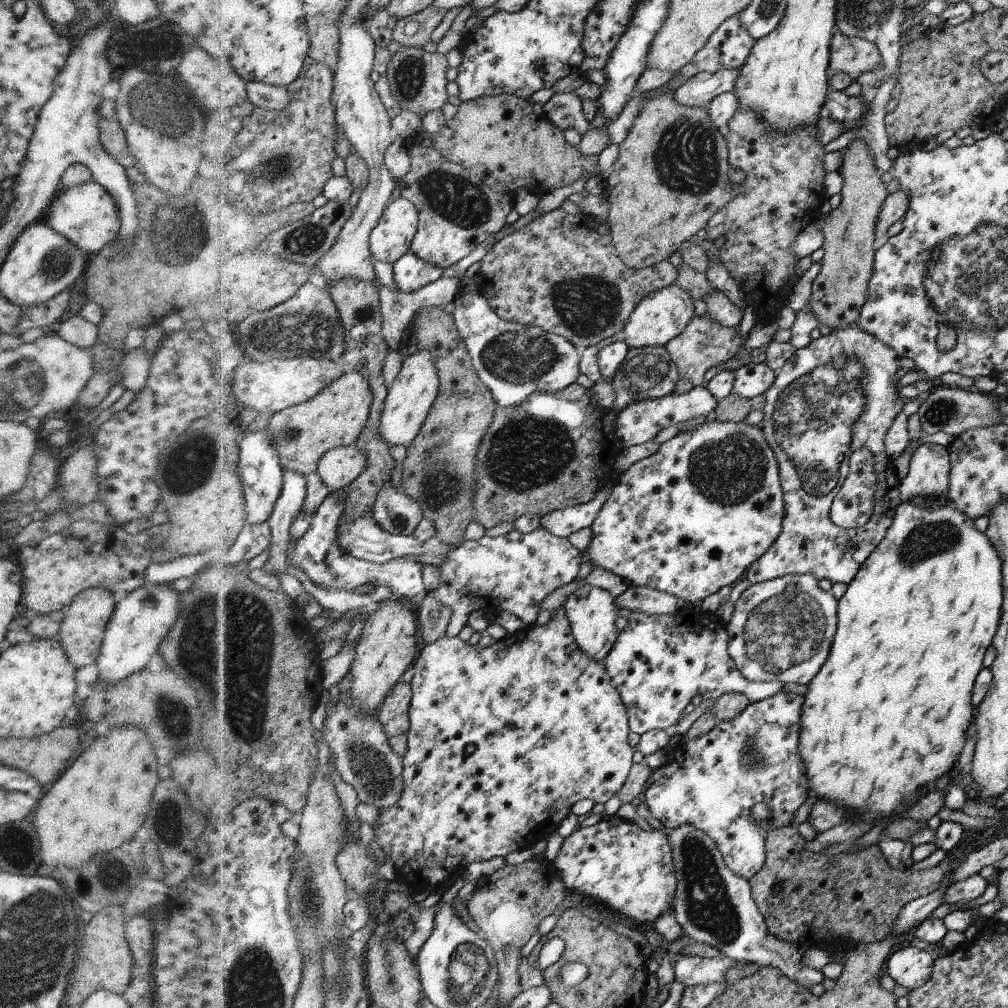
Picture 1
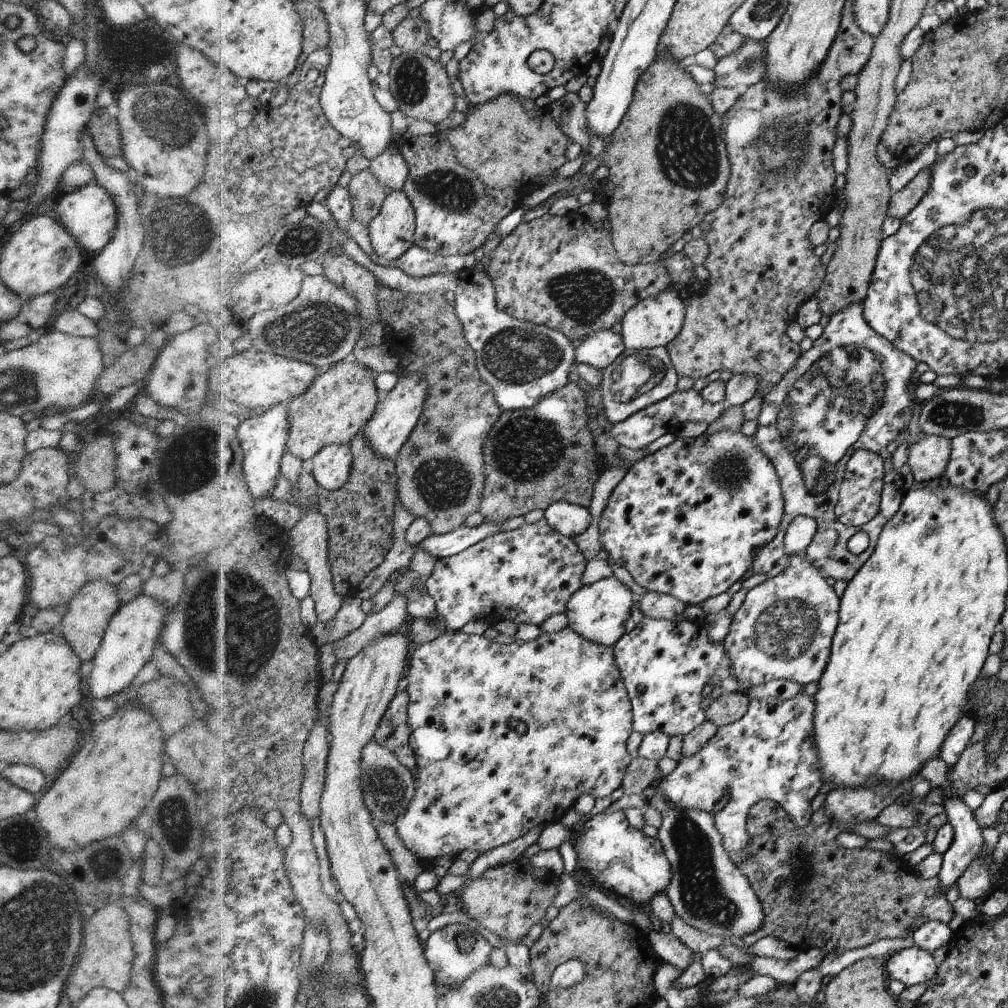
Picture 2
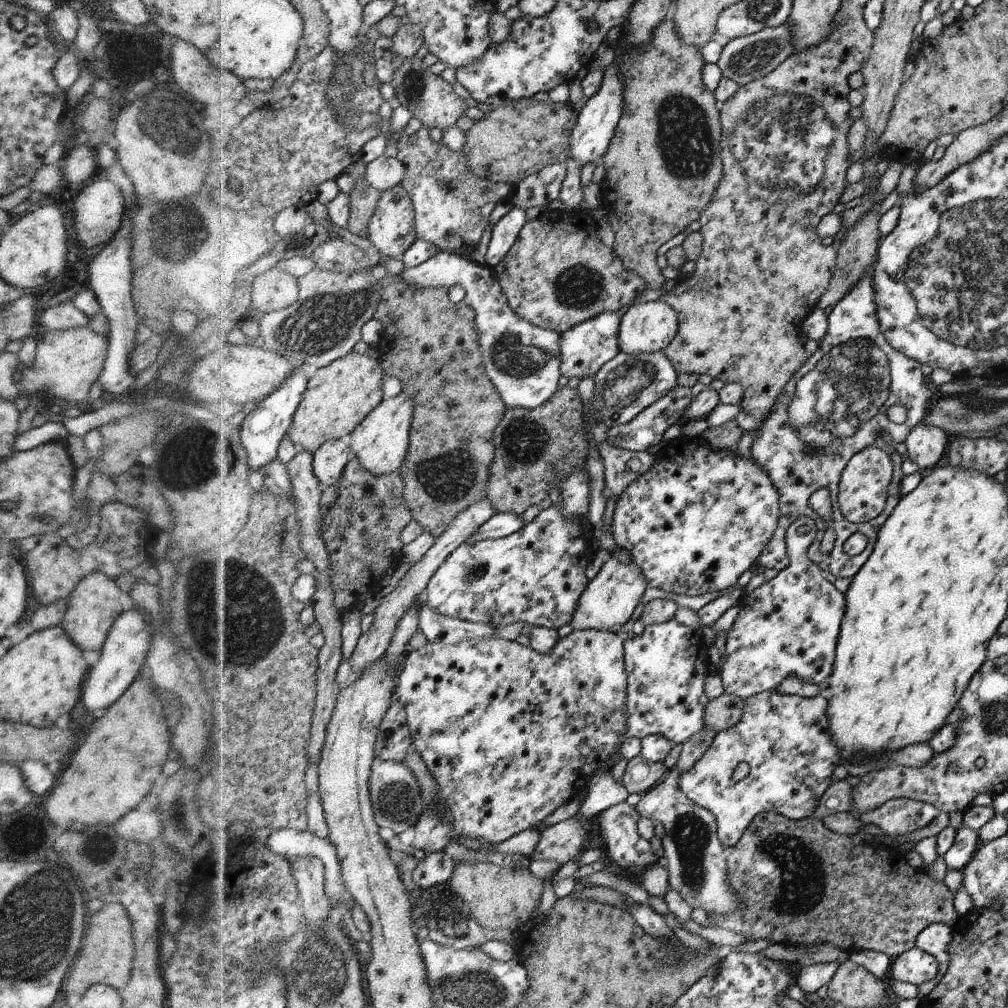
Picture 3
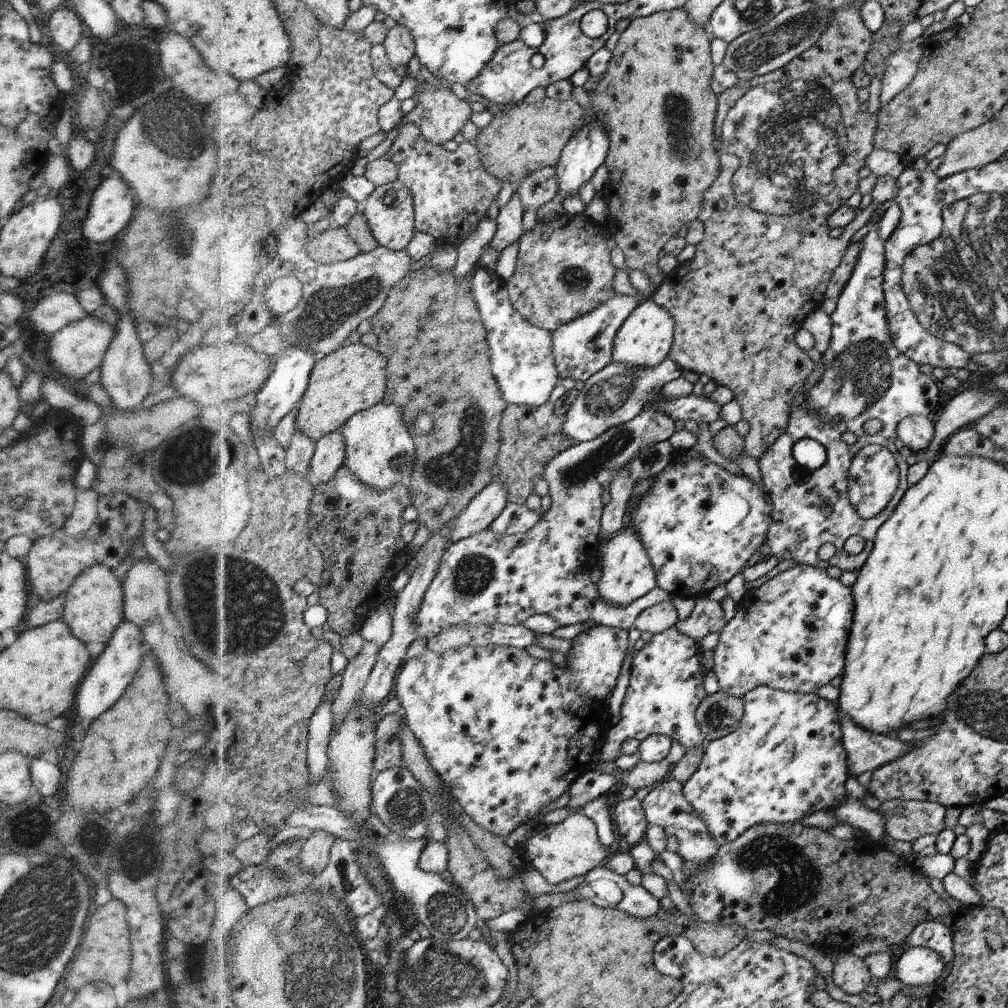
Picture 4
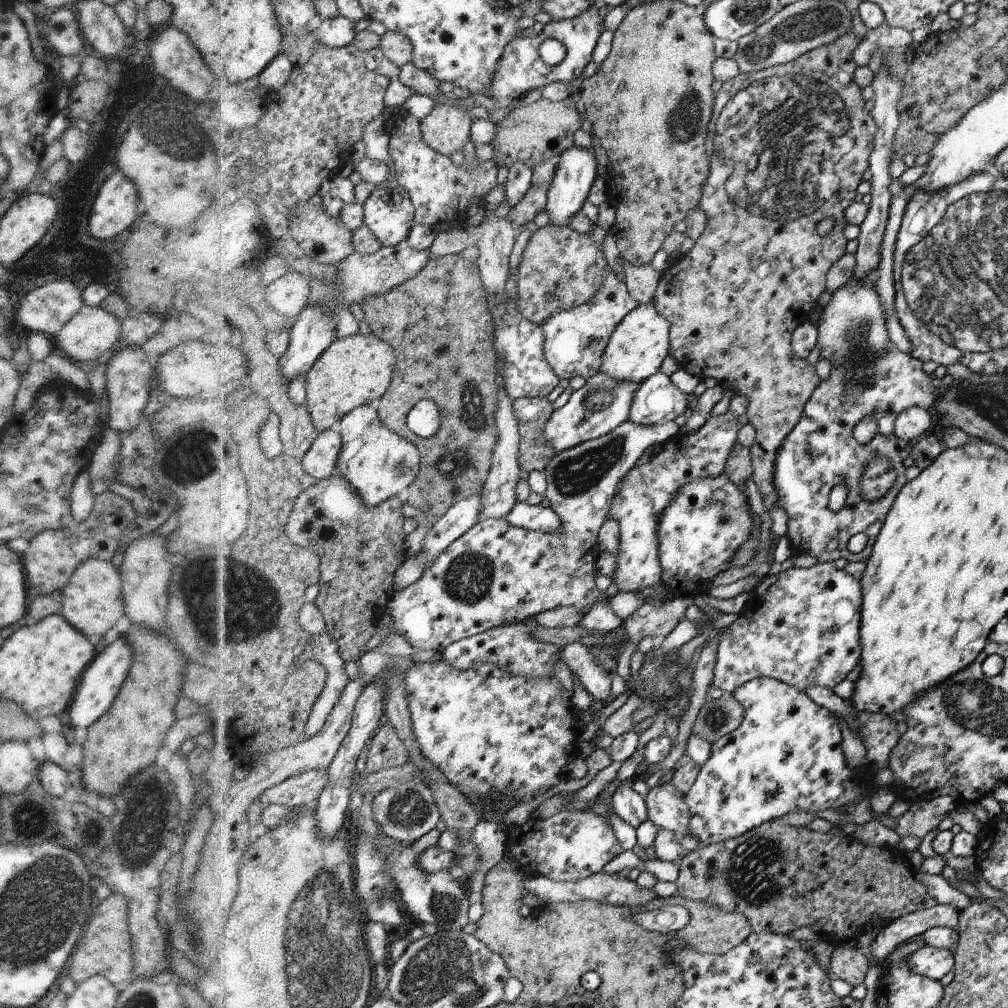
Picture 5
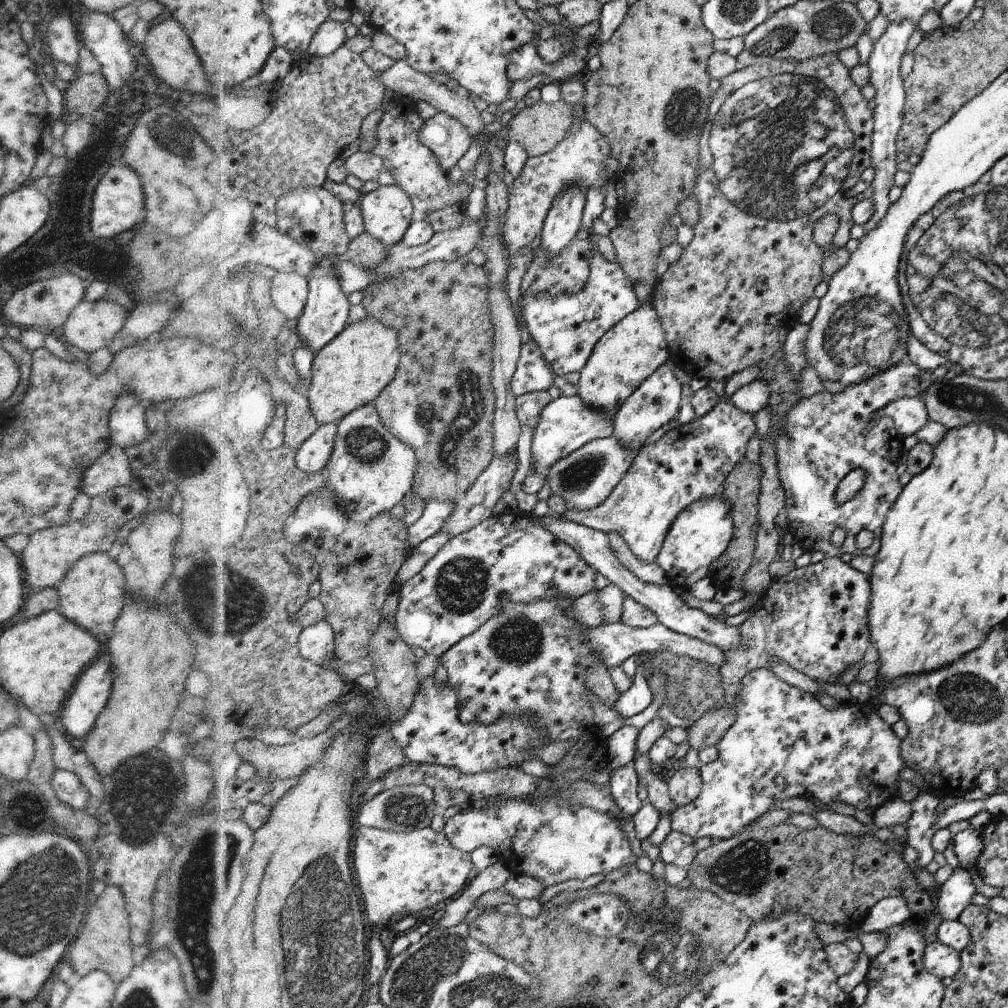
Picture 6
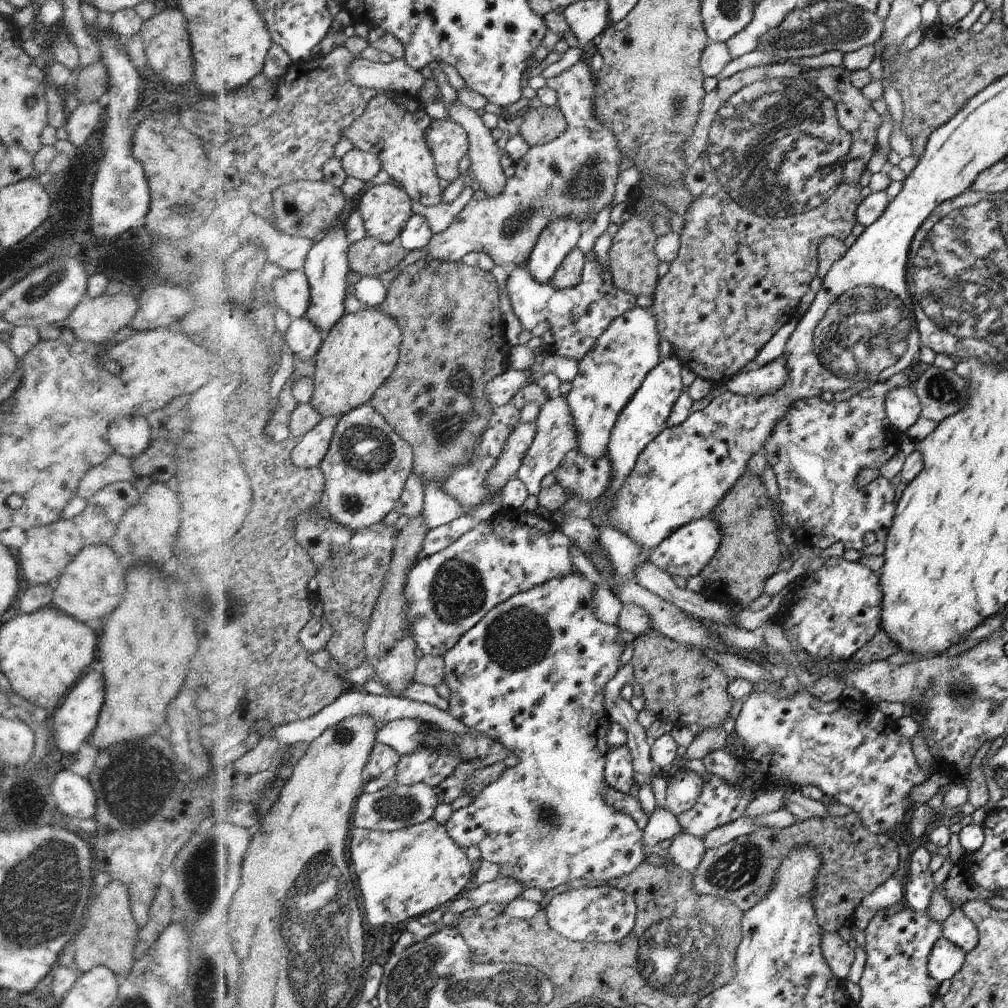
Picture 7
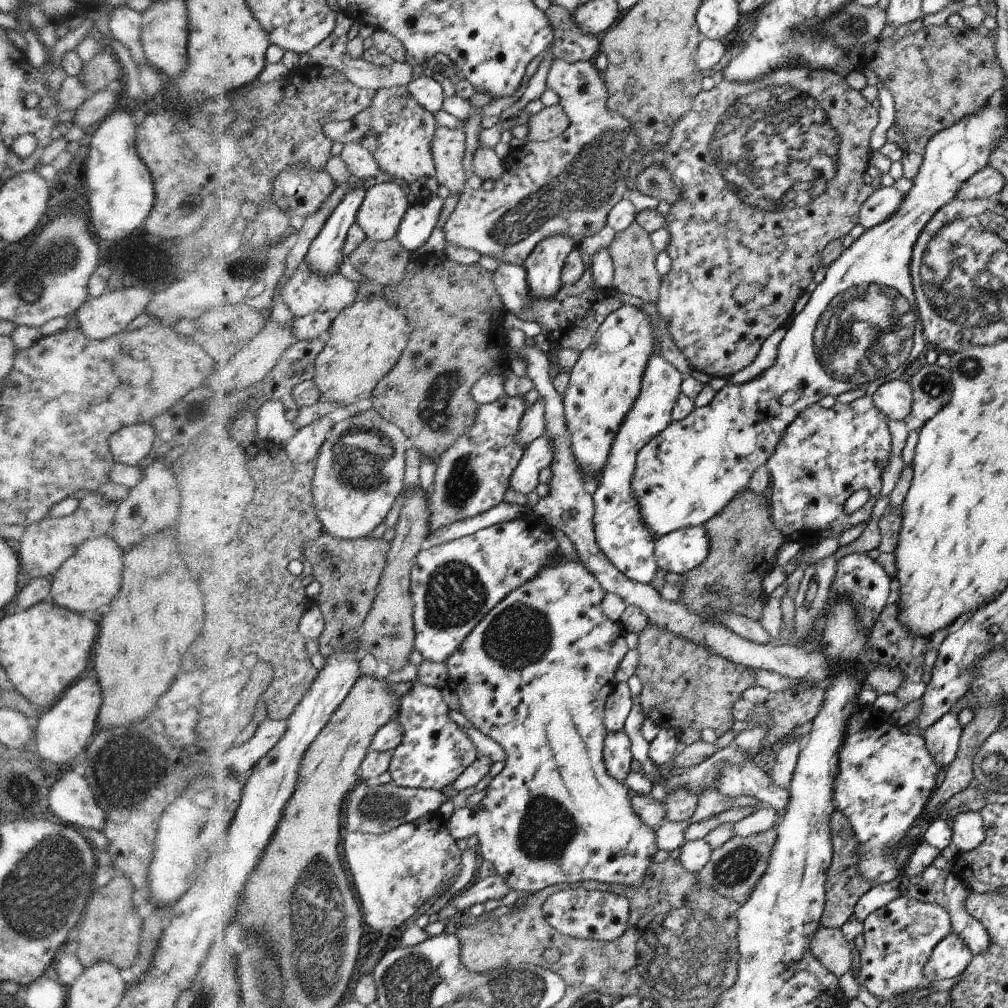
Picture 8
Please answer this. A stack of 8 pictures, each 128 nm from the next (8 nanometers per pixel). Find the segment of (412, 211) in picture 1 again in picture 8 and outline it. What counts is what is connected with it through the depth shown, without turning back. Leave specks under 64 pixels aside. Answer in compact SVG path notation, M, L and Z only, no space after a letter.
M394 182L369 185L358 222L374 241L390 241L398 236L400 227L414 204L410 204L405 188Z

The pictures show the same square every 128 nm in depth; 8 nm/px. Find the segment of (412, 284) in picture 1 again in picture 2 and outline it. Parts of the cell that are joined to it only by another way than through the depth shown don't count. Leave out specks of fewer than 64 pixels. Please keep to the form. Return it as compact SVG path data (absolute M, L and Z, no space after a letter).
M414 245L394 264L404 269L412 278L422 279L437 274L449 275L464 270L469 264L469 258L465 255L448 258Z

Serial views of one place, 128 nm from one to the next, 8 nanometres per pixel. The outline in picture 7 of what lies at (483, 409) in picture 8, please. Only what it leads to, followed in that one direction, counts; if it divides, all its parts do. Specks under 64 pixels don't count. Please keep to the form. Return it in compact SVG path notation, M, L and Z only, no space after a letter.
M508 402L505 405L493 408L489 417L489 423L486 430L481 434L480 440L475 448L473 460L463 467L459 467L445 483L444 490L455 496L468 511L480 506L482 502L490 500L498 493L490 493L486 484L487 474L494 468L495 462L502 456L503 446L508 437L514 432L514 428L519 425L520 408L515 403Z

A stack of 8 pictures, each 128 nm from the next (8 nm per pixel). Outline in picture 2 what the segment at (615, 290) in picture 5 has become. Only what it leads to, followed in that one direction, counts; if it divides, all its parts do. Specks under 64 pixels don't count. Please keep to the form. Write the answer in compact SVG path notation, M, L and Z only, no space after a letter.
M606 329L592 333L577 344L577 361L604 370L624 352L624 349L622 335L614 333L613 329Z

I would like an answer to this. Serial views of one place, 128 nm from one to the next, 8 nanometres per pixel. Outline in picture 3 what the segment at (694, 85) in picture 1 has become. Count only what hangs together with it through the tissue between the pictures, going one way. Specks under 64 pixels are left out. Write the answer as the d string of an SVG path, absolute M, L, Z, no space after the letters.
M784 23L781 27L763 28L760 32L745 37L732 39L721 52L717 65L723 77L737 82L739 86L748 84L753 80L766 76L772 72L785 58L793 54L793 35L789 32L791 27Z

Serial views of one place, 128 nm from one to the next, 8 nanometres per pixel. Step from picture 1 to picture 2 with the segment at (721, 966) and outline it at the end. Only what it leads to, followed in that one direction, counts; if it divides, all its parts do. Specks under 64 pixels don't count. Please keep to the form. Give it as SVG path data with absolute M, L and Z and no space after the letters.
M654 928L646 932L646 939L662 963L672 964L684 971L690 966L693 961L692 950L678 941L674 935L664 934L660 930L655 932Z

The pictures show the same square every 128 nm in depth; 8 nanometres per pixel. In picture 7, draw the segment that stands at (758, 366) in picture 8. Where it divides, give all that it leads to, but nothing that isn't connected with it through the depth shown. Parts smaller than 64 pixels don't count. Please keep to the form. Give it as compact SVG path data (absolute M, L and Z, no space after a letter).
M782 355L765 367L747 367L736 373L726 385L734 394L760 398L778 392L788 379L787 358Z

